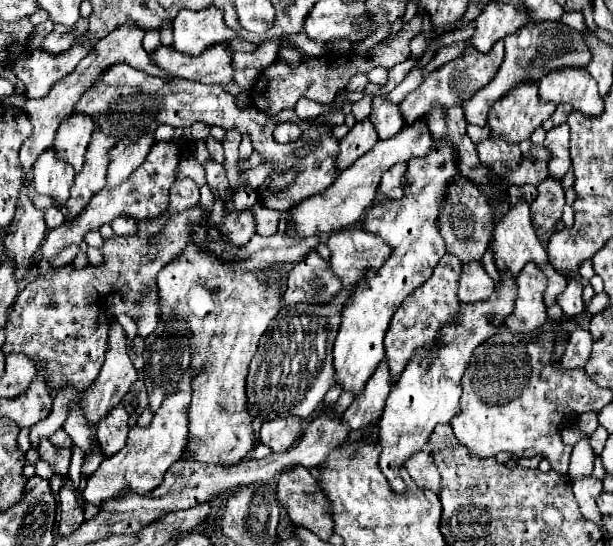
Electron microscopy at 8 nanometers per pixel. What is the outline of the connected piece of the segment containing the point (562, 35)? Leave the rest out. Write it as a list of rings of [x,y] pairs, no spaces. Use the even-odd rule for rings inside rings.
[[[530,22],[524,28],[520,28],[516,34],[504,38],[506,44],[506,56],[504,62],[496,74],[496,78],[484,86],[482,90],[478,90],[478,94],[474,98],[470,98],[468,102],[464,102],[464,114],[470,116],[470,124],[476,126],[486,126],[486,118],[488,118],[488,110],[492,108],[492,104],[502,98],[508,90],[512,90],[514,86],[522,84],[522,82],[538,82],[546,72],[550,70],[558,70],[558,68],[586,68],[590,62],[590,52],[586,48],[586,40],[582,32],[570,30],[568,26],[560,24],[560,22]]]

